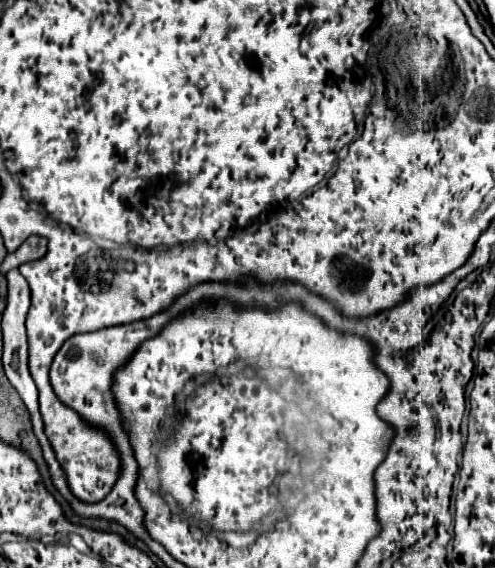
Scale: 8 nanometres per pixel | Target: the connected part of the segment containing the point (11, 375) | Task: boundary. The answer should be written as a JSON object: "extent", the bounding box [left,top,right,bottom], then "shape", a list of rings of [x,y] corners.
{"extent":[3,269,67,491],"shape":[[[11,269],[7,273],[7,281],[9,281],[9,295],[7,295],[7,307],[5,307],[5,313],[3,313],[3,367],[5,367],[5,375],[7,379],[11,381],[11,385],[17,389],[19,397],[23,399],[25,407],[29,409],[29,415],[31,415],[31,423],[33,423],[33,433],[39,441],[39,447],[43,451],[43,459],[47,461],[47,467],[49,467],[49,473],[51,473],[51,481],[55,485],[55,489],[59,491],[61,485],[67,485],[65,483],[65,477],[61,475],[61,467],[53,455],[53,449],[43,433],[43,425],[41,425],[41,413],[39,413],[39,405],[37,405],[37,387],[31,379],[31,373],[27,369],[27,333],[25,333],[25,317],[29,311],[31,305],[31,293],[25,277],[17,271],[17,269]]]}

